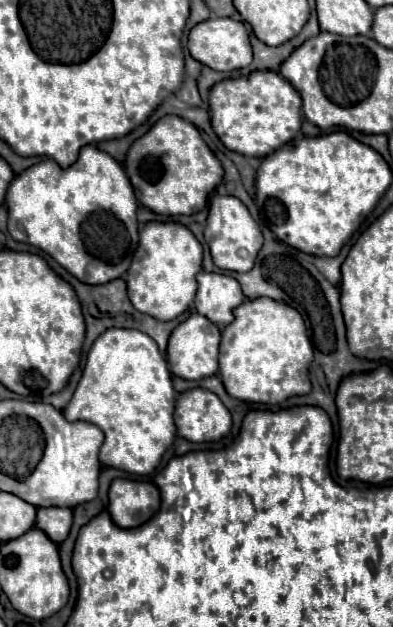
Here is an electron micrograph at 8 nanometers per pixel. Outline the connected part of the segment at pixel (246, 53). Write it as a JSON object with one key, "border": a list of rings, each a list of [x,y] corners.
{"border":[[[211,18],[205,22],[199,22],[189,32],[187,48],[195,60],[201,64],[213,68],[213,70],[237,70],[251,64],[251,44],[249,34],[243,22],[237,22],[233,18]]]}

